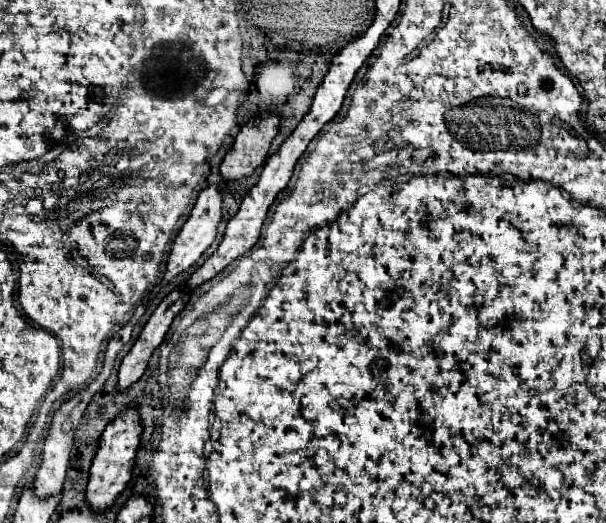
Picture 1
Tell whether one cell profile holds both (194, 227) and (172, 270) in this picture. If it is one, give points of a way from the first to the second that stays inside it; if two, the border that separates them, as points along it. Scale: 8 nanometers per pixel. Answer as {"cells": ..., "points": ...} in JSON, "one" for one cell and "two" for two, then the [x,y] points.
{"cells":"one","points":[[186,240],[186,249],[180,255]]}

